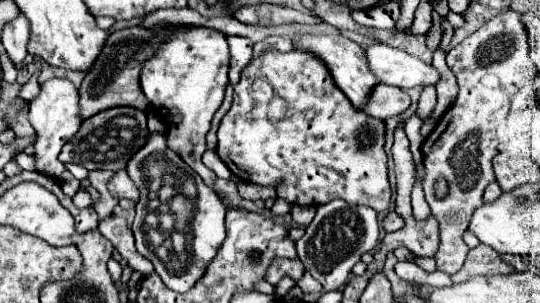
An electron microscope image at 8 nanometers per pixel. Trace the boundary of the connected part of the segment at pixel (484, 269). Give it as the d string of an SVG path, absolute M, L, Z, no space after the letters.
M478 245L476 249L468 251L464 267L452 275L452 281L460 283L474 275L502 275L502 273L514 273L514 269L508 263L504 263L492 247Z

